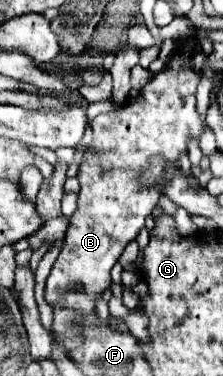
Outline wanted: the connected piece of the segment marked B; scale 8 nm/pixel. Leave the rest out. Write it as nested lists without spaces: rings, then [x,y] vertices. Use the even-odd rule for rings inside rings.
[[[187,41],[187,45],[171,57],[169,67],[145,85],[141,99],[131,99],[127,107],[115,115],[99,115],[91,121],[91,157],[85,157],[79,167],[77,179],[81,191],[77,211],[71,217],[71,227],[63,239],[51,275],[47,277],[45,289],[45,297],[55,311],[53,331],[65,349],[83,343],[79,317],[95,309],[95,299],[111,285],[113,265],[121,257],[125,245],[137,237],[147,215],[151,215],[161,197],[159,189],[137,185],[149,157],[169,155],[169,161],[177,159],[181,151],[187,151],[187,141],[199,139],[203,133],[201,119],[195,111],[195,89],[199,77],[191,71],[191,59],[195,57],[193,45],[193,41]],[[77,283],[81,283],[81,291],[67,291]]]

